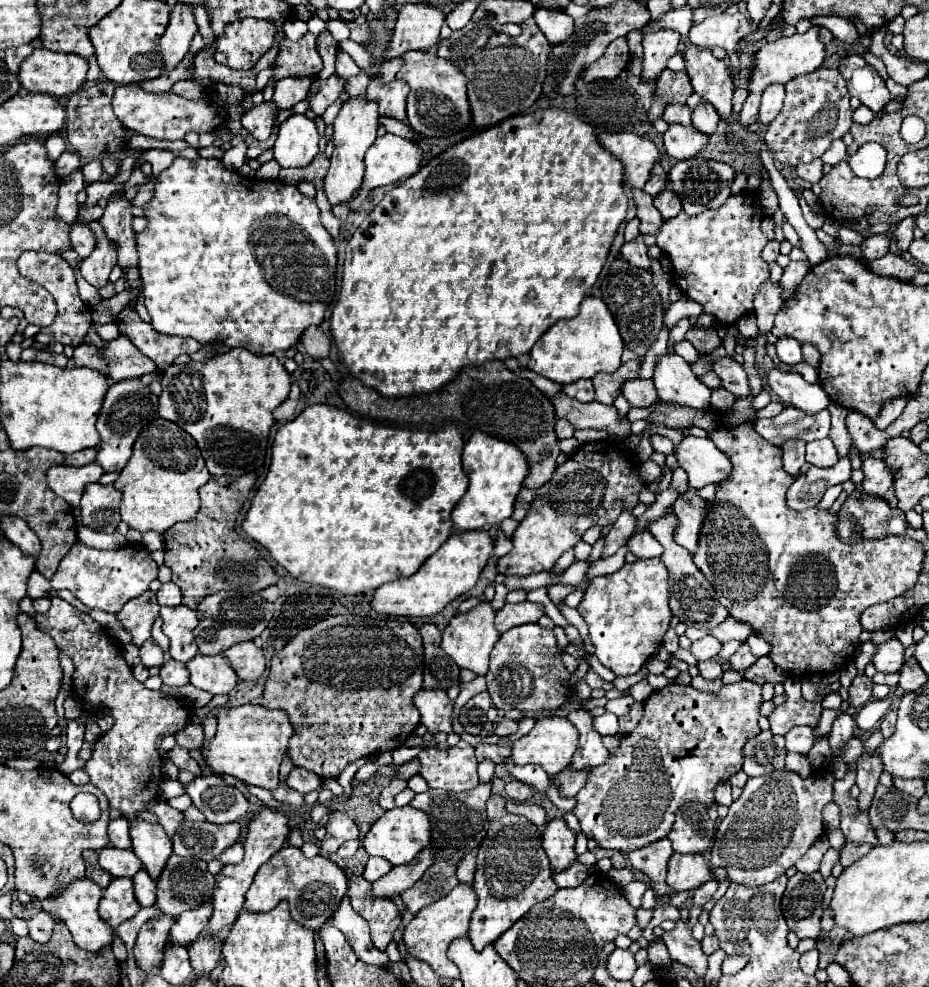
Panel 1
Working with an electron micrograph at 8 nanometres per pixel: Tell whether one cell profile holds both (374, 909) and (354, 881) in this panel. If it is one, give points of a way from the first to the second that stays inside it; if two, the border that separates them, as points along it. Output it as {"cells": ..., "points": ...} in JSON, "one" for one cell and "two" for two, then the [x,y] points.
{"cells":"one","points":[[373,914]]}

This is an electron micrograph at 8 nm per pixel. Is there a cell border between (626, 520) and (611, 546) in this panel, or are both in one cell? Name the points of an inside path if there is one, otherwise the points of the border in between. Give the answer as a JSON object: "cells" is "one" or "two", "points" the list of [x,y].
{"cells":"one","points":[[620,534]]}

